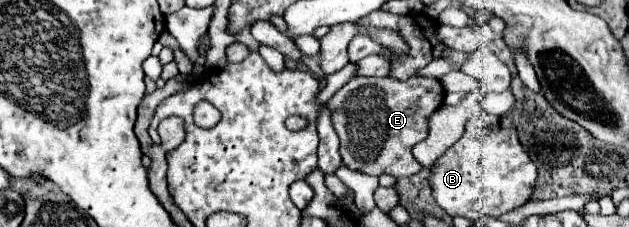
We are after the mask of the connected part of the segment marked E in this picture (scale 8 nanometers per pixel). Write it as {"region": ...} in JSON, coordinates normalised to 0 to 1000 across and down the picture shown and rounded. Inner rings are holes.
{"region":[[[655,335],[645,361],[623,352],[623,344],[560,344],[547,388],[541,388],[525,441],[521,467],[528,485],[528,546],[541,599],[541,678],[544,714],[569,758],[579,767],[620,767],[620,775],[655,775],[671,731],[655,687],[655,652],[680,599],[680,511],[700,467],[706,432],[706,379],[693,344],[677,335]]]}

